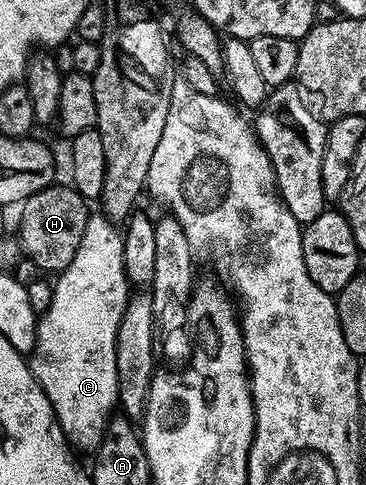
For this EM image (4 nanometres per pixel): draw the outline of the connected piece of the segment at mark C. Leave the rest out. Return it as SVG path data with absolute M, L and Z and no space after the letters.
M103 214L89 215L82 242L78 242L78 254L74 254L74 262L55 277L53 301L36 326L36 349L30 354L30 367L38 386L42 386L46 398L50 398L62 434L77 453L94 454L102 446L108 422L118 408L116 339L130 295L122 262L123 245L123 231L113 221Z

